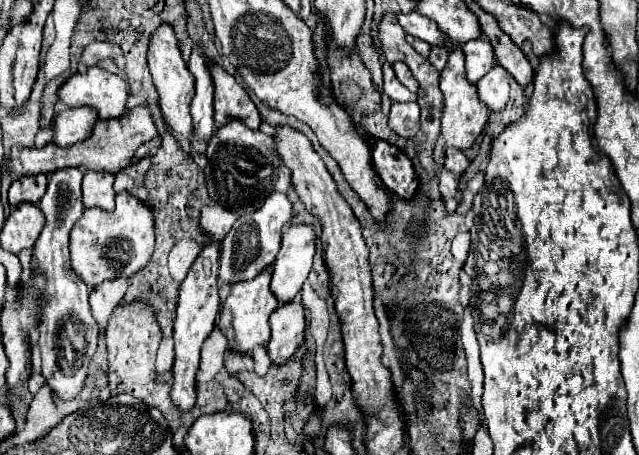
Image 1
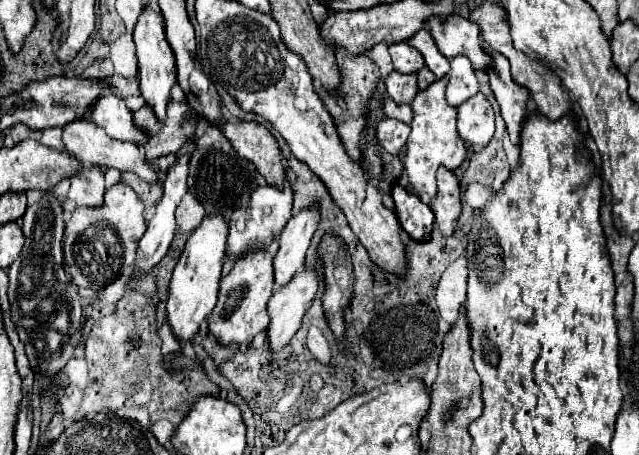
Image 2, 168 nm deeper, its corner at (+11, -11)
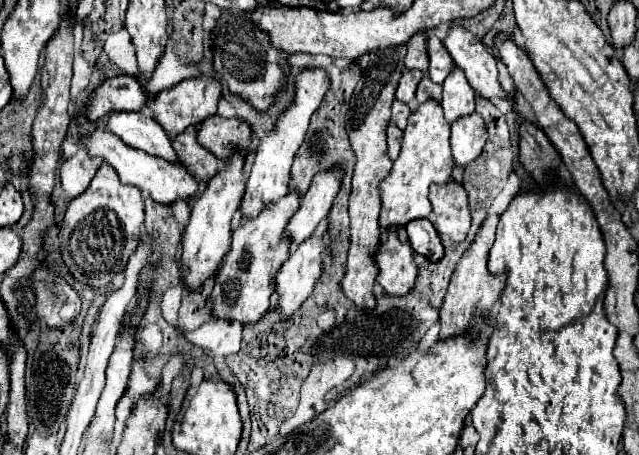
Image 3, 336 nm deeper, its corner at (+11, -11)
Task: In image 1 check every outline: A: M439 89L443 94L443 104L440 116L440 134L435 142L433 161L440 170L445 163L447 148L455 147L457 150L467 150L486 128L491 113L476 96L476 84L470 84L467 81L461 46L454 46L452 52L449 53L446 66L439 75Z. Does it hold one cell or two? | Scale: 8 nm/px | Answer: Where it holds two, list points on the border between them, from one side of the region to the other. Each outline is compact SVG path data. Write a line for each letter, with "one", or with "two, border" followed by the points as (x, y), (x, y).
A: one

